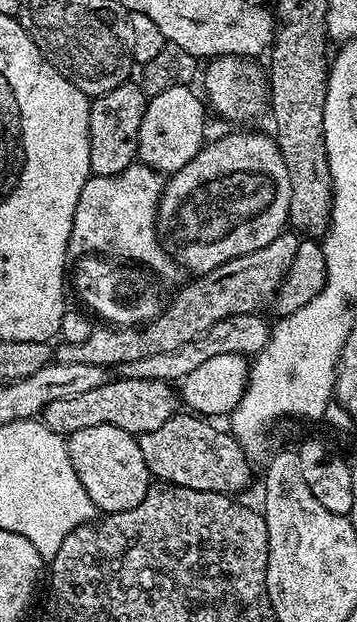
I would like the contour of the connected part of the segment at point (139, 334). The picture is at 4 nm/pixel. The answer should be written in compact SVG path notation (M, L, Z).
M285 230L278 237L274 237L274 241L270 241L270 245L262 245L262 249L254 249L254 253L234 257L230 261L218 265L218 269L206 272L205 275L197 275L191 280L193 283L191 281L185 282L180 290L172 296L172 301L164 308L164 312L152 322L143 324L139 329L121 329L115 325L97 326L90 333L90 337L86 337L86 341L81 343L61 342L60 348L59 346L55 348L55 358L61 363L82 361L86 365L98 365L99 367L114 369L122 363L139 361L141 357L154 357L154 353L178 351L182 345L186 345L192 339L199 339L215 323L226 317L251 315L259 312L263 303L271 304L275 300L276 290L282 285L290 265L294 265L294 253L298 253L300 240L301 236L295 230Z

